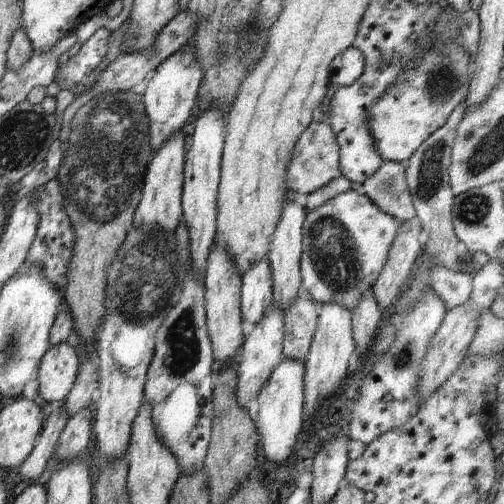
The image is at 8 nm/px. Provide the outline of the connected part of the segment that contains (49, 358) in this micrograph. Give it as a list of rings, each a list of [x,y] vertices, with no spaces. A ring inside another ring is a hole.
[[[66,342],[51,346],[39,365],[37,394],[49,403],[64,401],[72,390],[79,368],[76,349]]]

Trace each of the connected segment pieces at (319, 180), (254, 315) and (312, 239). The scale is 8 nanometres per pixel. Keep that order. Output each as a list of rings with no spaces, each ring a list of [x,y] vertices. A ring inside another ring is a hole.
[[[310,122],[292,150],[290,164],[286,170],[286,188],[302,194],[311,194],[340,176],[339,146],[333,129],[327,122]]]
[[[260,260],[242,277],[240,315],[246,322],[260,322],[273,304],[273,277],[269,261]]]
[[[352,189],[343,194],[338,194],[332,200],[324,202],[322,206],[307,212],[302,228],[301,291],[308,298],[312,298],[312,302],[316,302],[316,306],[326,304],[326,302],[338,302],[340,306],[344,306],[344,308],[353,312],[354,308],[358,306],[358,300],[364,294],[368,294],[368,290],[373,288],[373,285],[378,281],[400,223],[400,220],[385,214],[366,196],[360,195]]]

